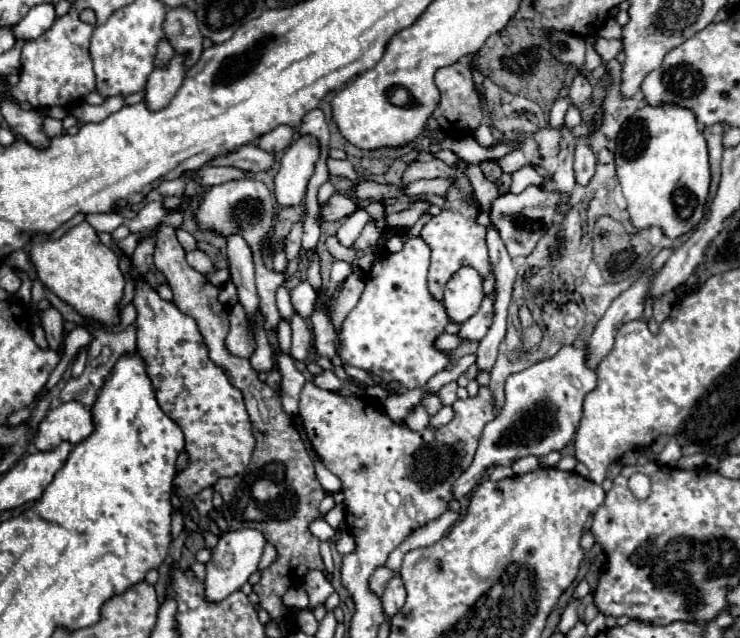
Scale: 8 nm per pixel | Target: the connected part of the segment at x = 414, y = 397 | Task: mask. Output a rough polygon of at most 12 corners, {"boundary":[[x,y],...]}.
{"boundary":[[424,390],[388,396],[382,408],[400,424],[420,402]]}

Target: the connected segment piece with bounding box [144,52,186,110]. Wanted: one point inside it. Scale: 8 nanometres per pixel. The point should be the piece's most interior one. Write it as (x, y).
(162, 84)

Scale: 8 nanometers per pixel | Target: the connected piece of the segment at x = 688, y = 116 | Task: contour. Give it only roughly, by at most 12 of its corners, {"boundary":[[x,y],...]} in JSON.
{"boundary":[[644,106],[616,158],[636,230],[700,224],[708,148],[688,108]]}

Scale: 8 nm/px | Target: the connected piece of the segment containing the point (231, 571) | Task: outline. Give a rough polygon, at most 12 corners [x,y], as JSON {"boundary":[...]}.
{"boundary":[[258,530],[220,536],[206,564],[206,600],[220,602],[258,570]]}

